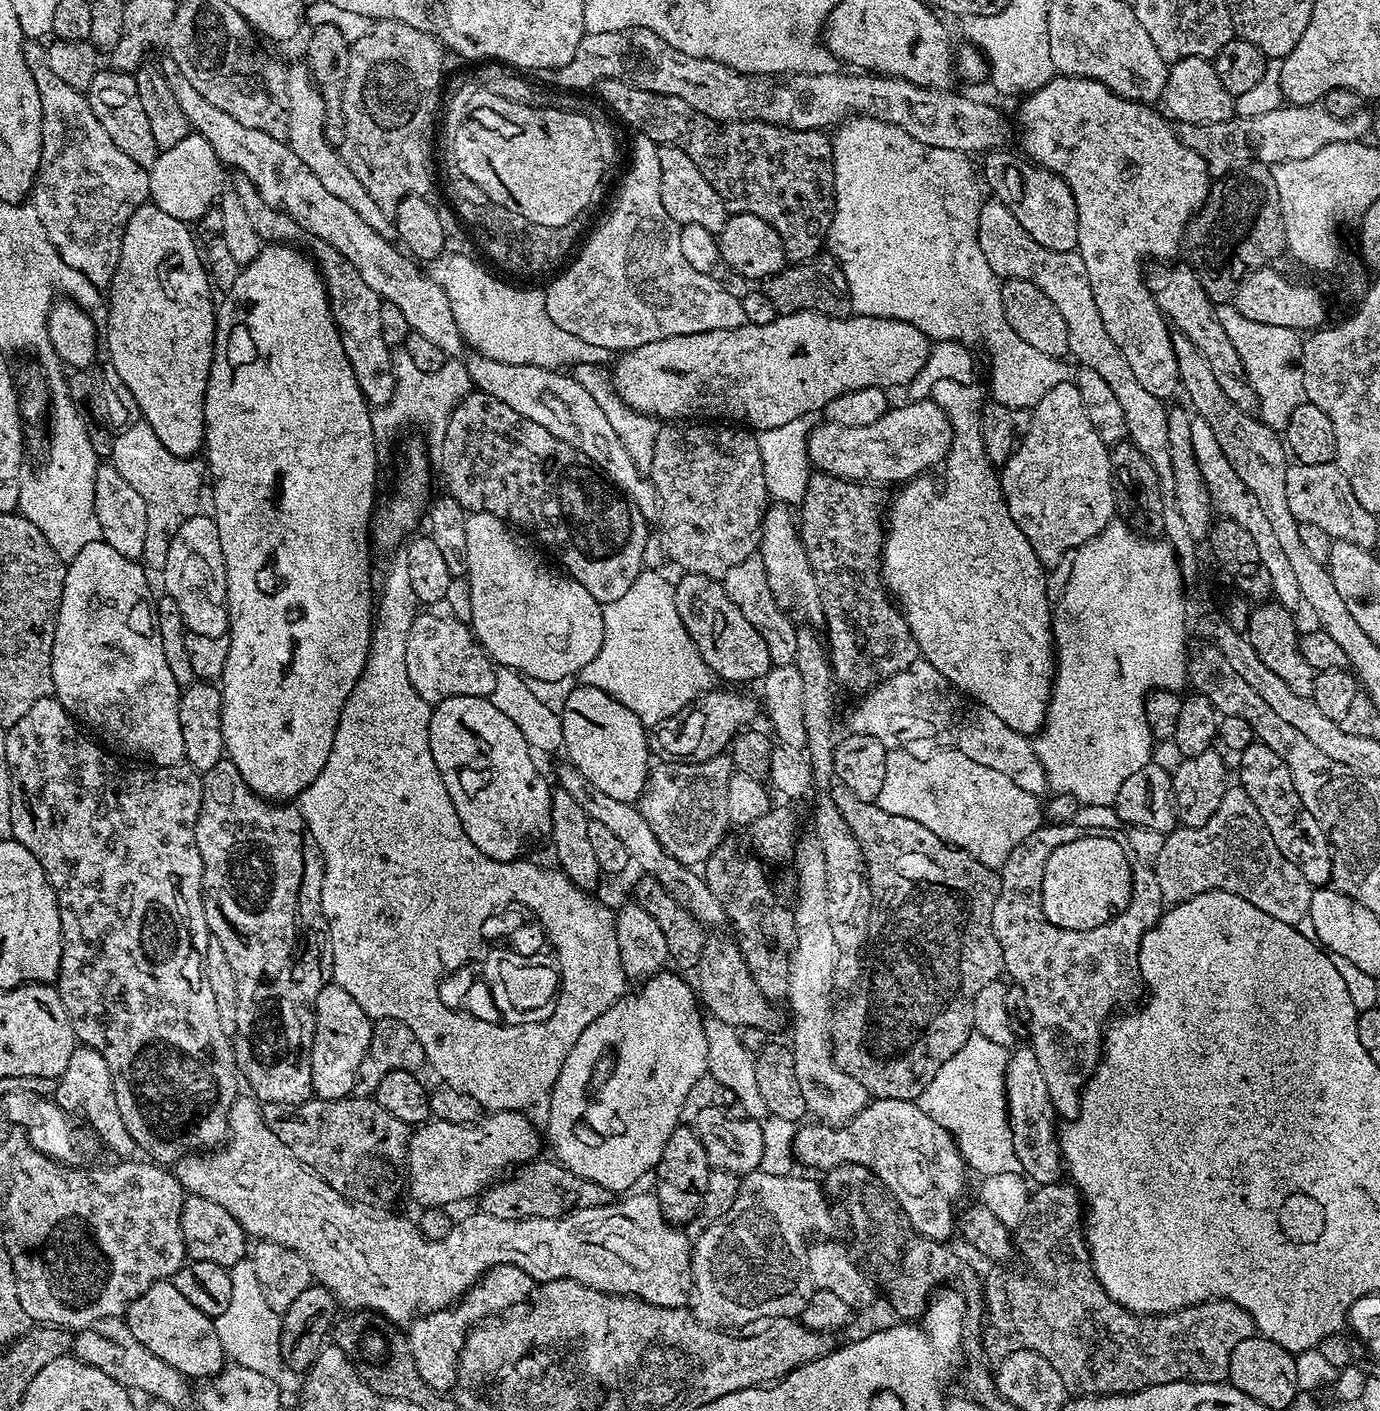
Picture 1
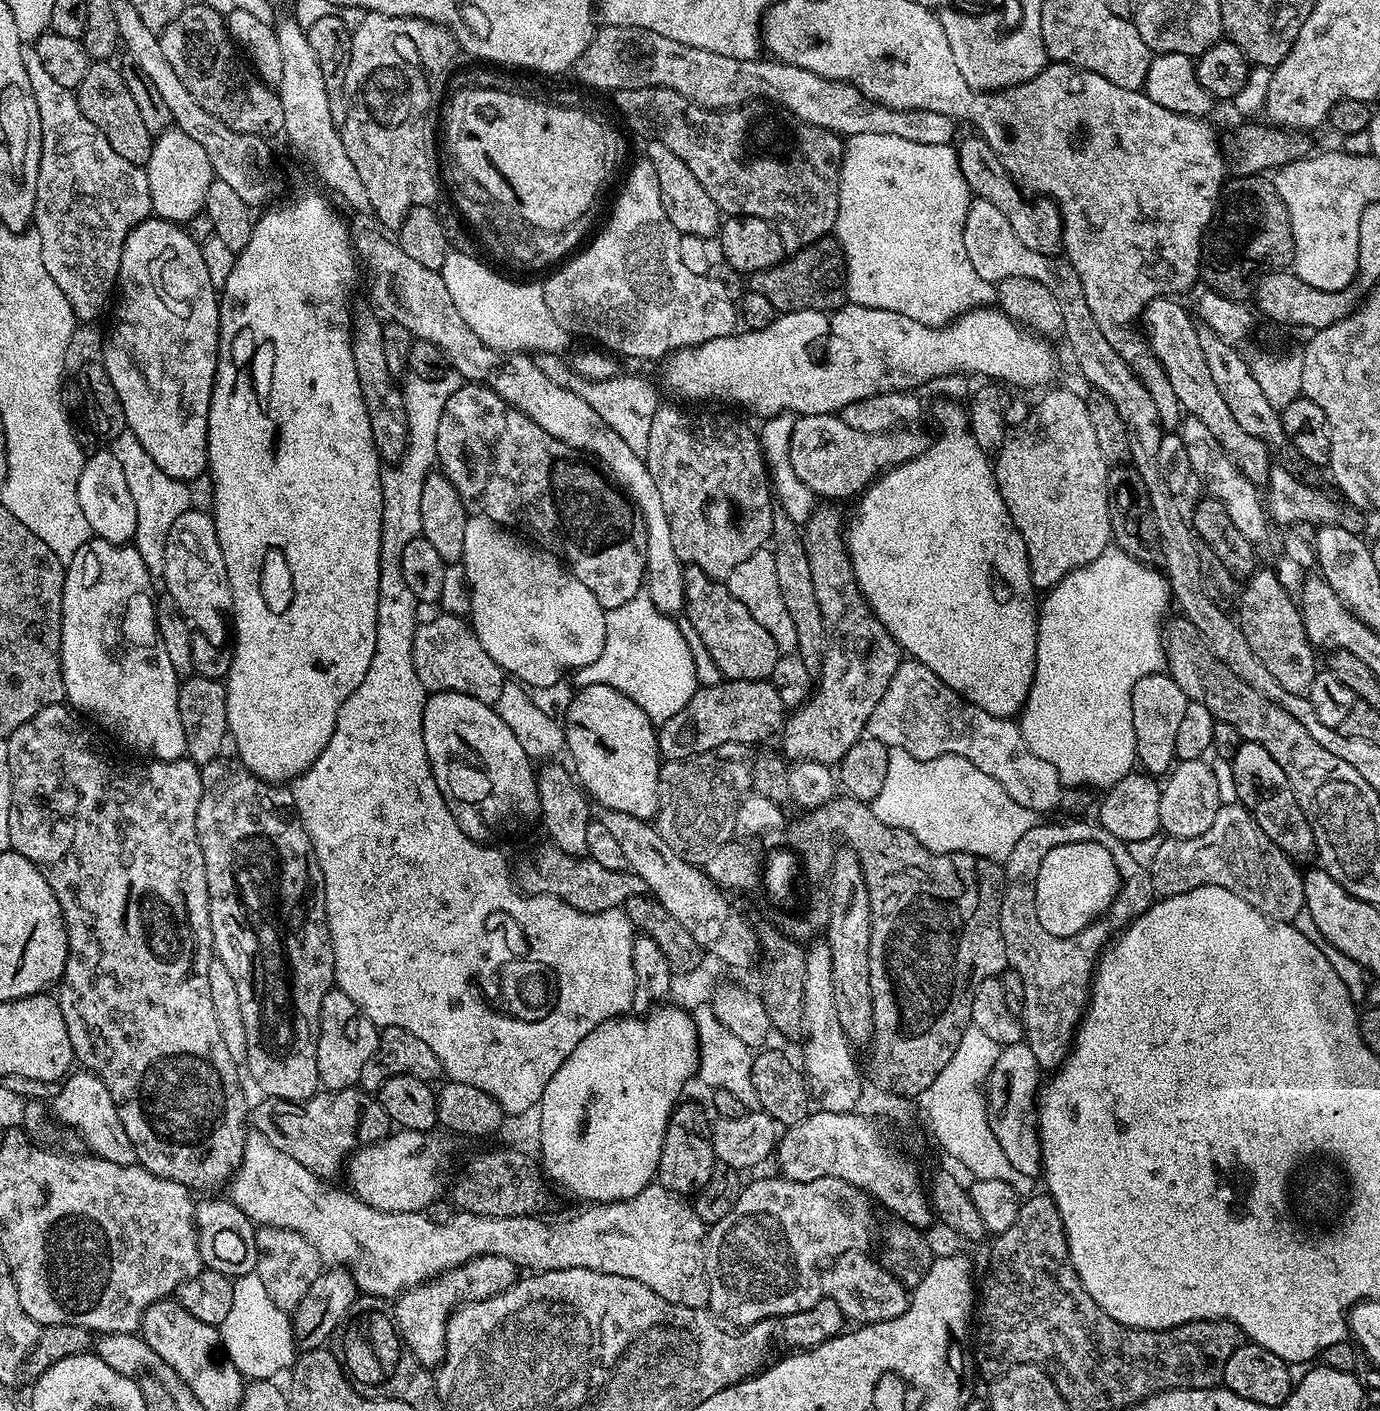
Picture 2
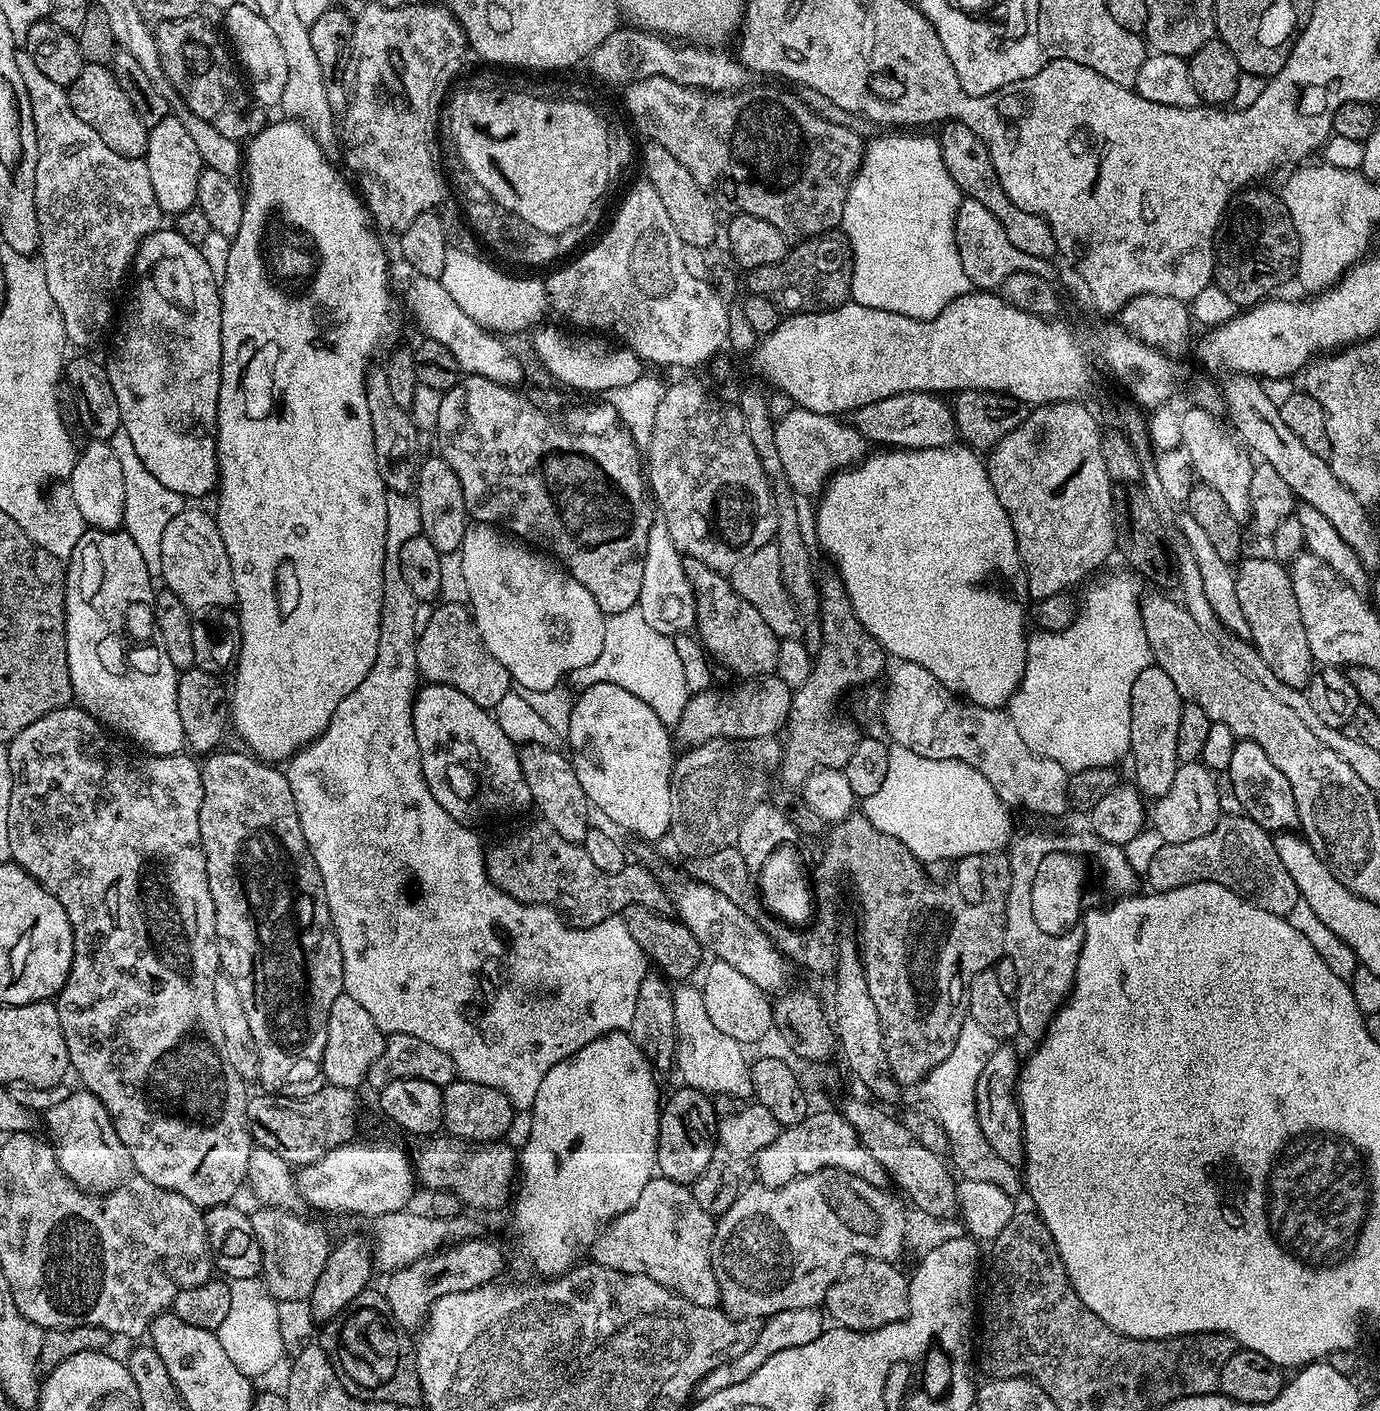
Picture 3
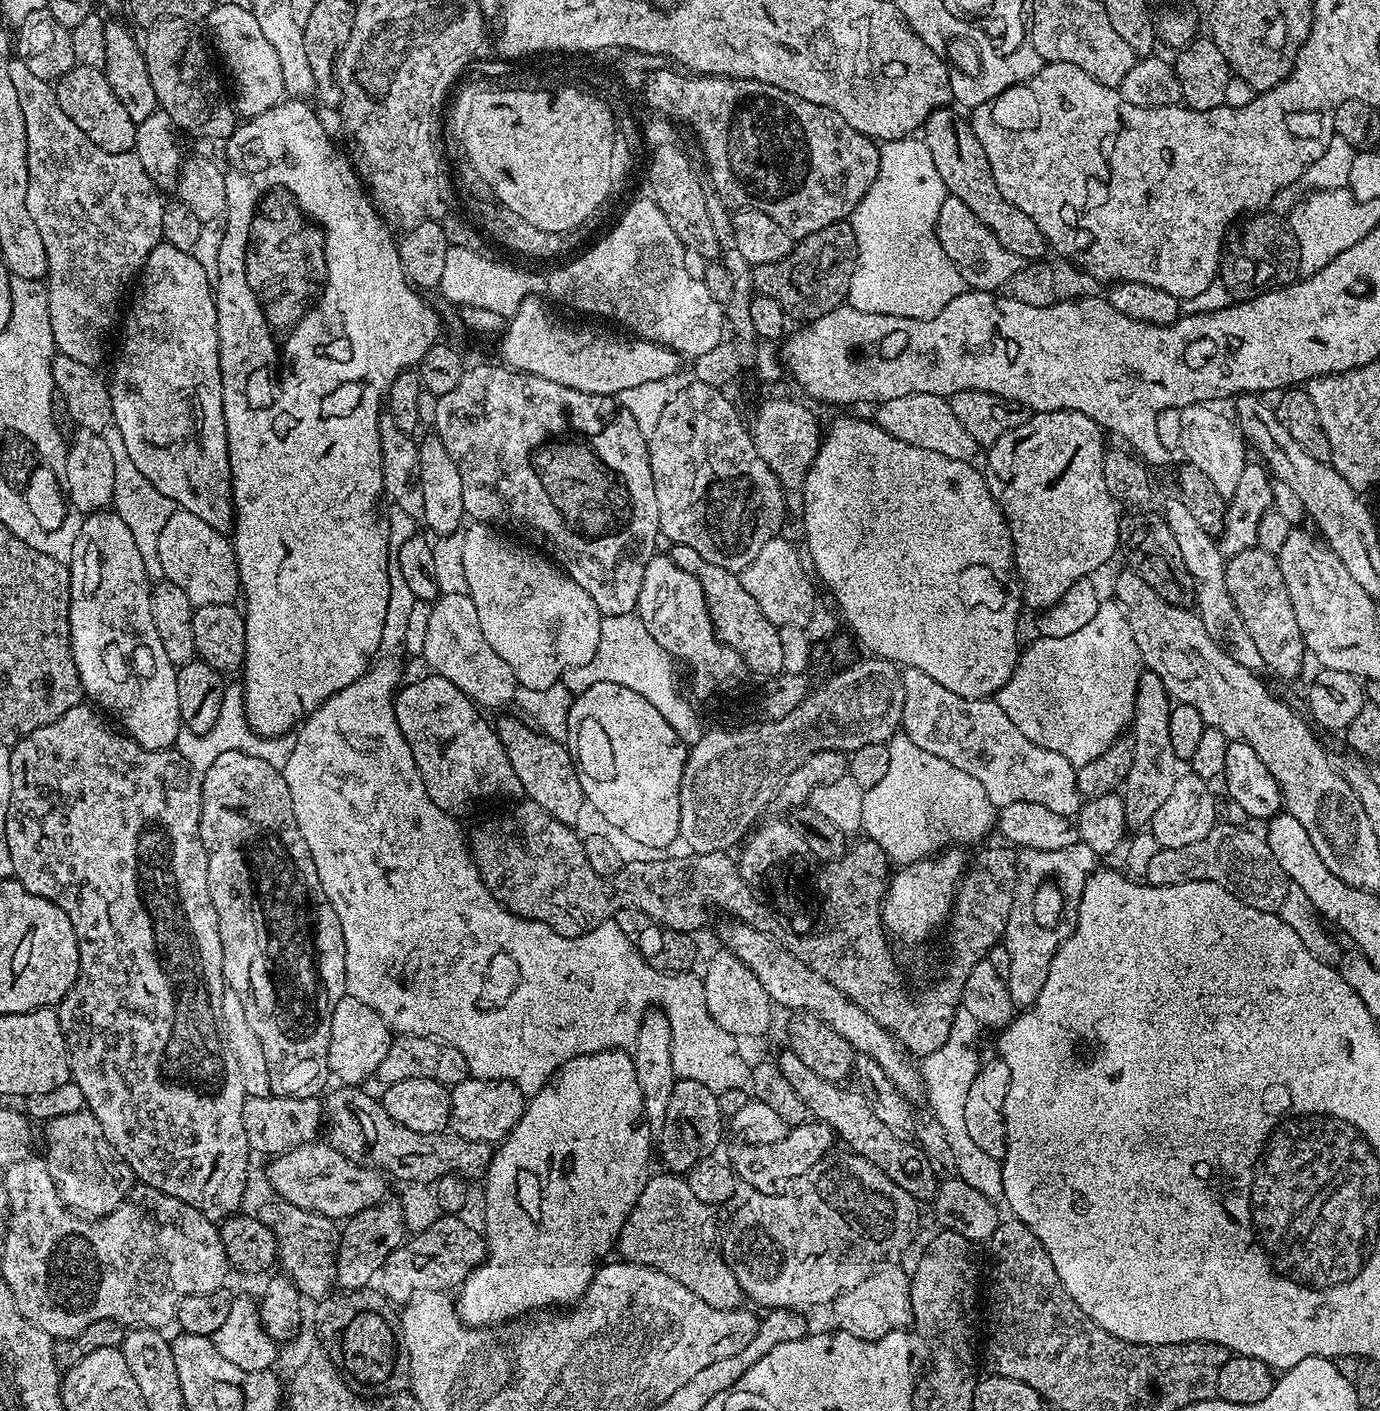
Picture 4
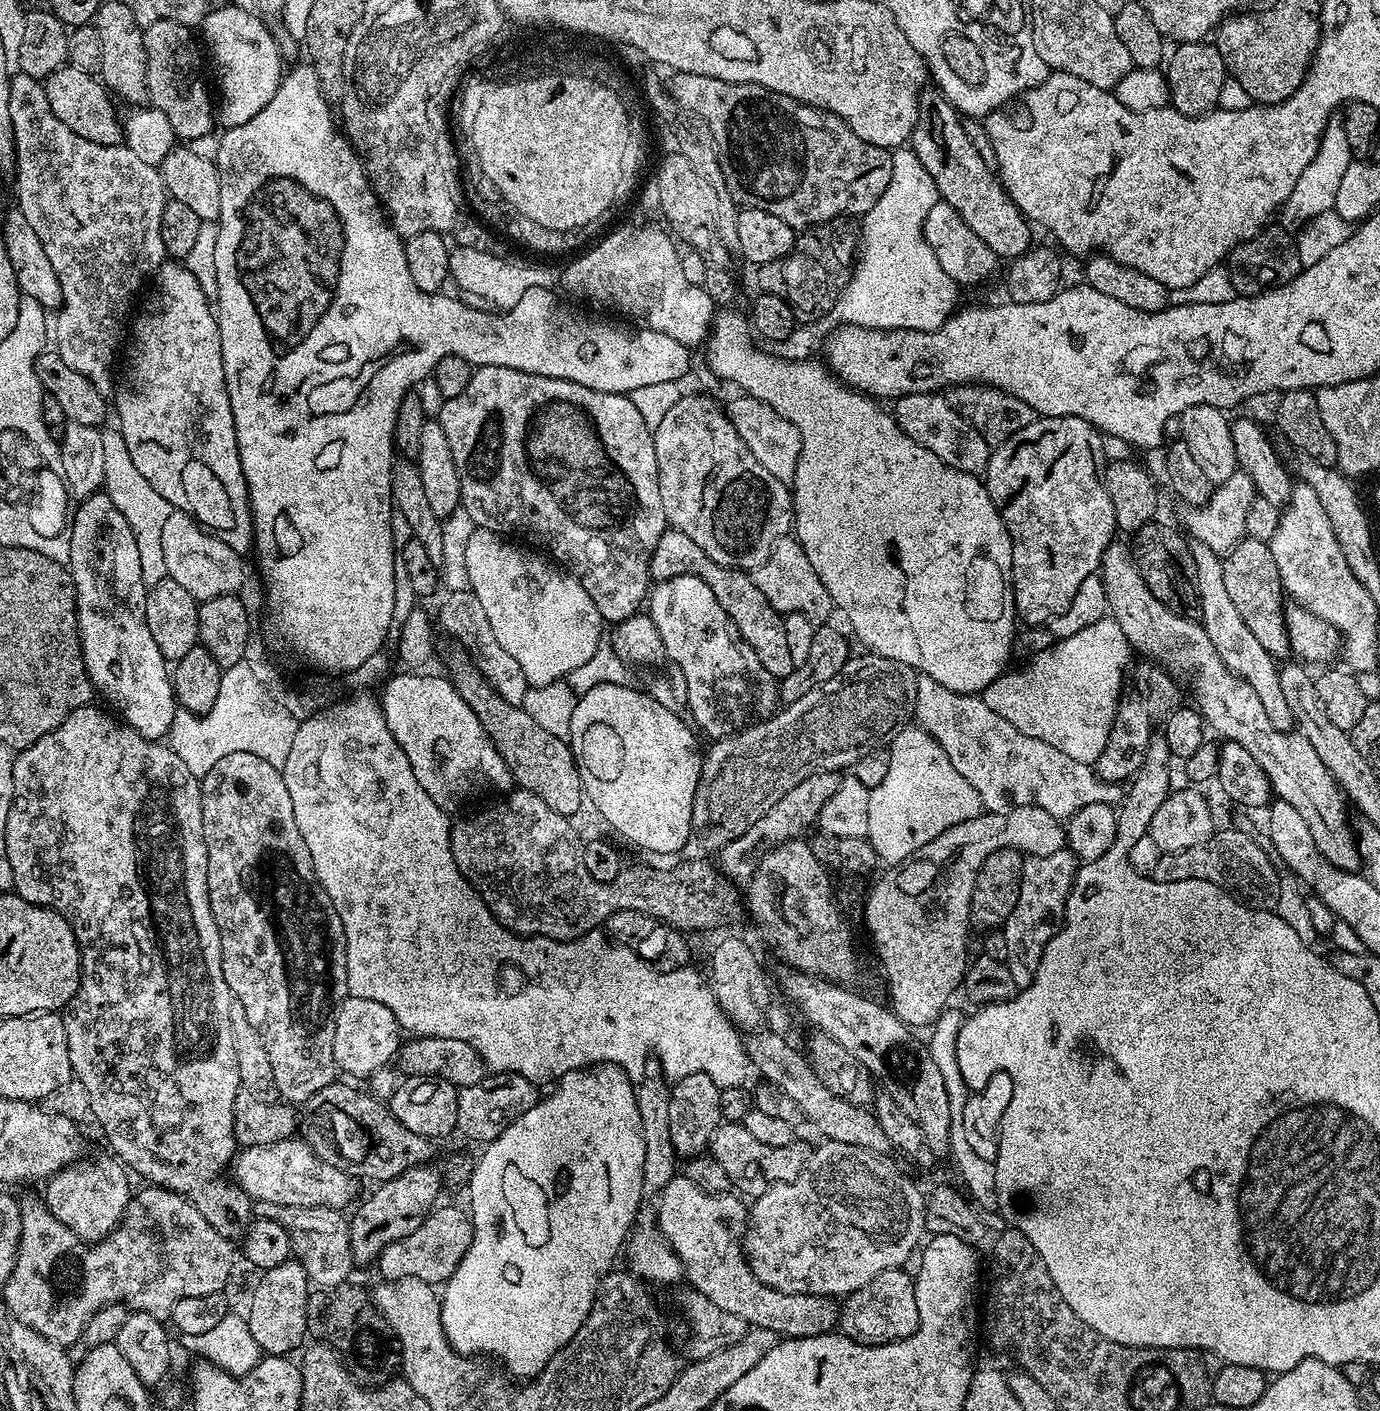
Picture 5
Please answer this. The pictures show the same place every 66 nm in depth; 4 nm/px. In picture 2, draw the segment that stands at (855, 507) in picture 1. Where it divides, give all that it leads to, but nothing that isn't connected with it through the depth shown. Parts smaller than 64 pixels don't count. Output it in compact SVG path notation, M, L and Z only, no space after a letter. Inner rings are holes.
M817 507L803 525L802 537L815 597L826 630L826 650L814 691L785 719L782 752L789 761L809 760L815 764L839 765L840 760L865 735L874 706L886 694L890 678L902 662L899 642L872 613L854 578L848 557L846 524L836 508Z

